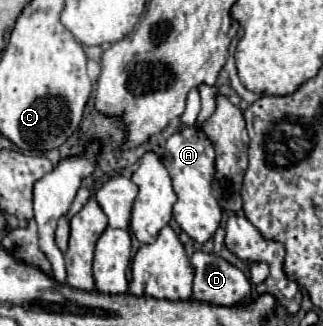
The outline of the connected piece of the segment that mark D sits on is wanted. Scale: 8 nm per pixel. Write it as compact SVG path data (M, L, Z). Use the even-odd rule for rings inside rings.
M194 252L190 264L194 272L194 300L228 308L250 300L250 280L228 260L216 254Z

